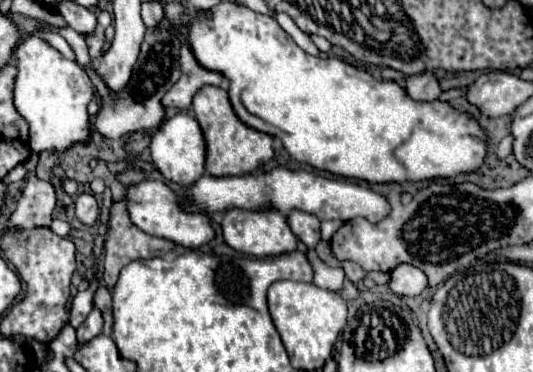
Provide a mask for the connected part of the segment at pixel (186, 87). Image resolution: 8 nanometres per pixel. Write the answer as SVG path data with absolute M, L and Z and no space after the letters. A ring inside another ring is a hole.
M187 41L183 43L183 49L181 49L181 69L183 69L181 79L163 97L163 105L165 107L189 109L193 95L203 85L219 85L223 89L227 89L227 85L229 85L229 81L221 73L209 71L209 69L199 65L199 61L195 59L195 55L191 51L191 45Z

